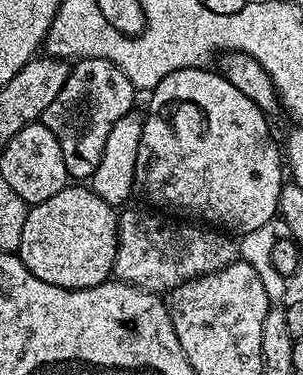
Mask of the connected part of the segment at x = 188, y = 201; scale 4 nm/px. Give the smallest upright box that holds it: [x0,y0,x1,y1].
[135,66,285,236]

